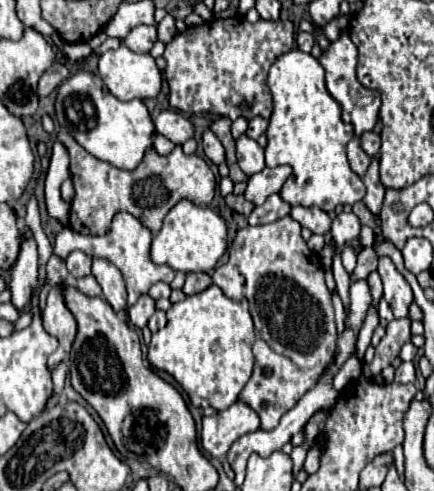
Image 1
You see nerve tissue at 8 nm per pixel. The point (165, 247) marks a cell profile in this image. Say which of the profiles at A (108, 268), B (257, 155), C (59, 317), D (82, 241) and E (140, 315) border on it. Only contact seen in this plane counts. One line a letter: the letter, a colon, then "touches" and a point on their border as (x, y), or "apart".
A: apart
B: apart
C: apart
D: touches (153, 261)
E: apart

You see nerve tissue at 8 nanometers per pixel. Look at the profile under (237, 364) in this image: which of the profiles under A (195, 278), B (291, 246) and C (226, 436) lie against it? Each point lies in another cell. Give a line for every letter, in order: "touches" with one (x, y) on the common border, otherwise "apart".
A: touches (200, 291)
B: touches (238, 300)
C: touches (227, 407)

